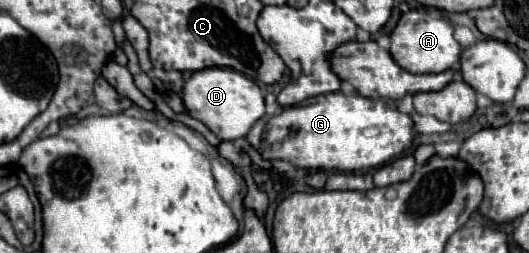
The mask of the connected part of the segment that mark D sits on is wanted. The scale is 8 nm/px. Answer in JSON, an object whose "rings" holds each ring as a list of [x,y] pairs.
{"rings":[[[205,68],[193,72],[183,86],[183,102],[189,116],[201,120],[219,140],[237,140],[247,136],[251,126],[265,114],[261,88],[245,74],[227,68]]]}

